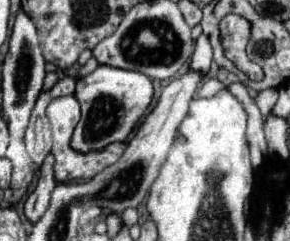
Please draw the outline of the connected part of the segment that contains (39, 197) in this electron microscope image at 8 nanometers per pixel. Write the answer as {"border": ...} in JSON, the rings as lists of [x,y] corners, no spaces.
{"border":[[[49,155],[43,163],[43,167],[39,169],[39,183],[35,187],[35,191],[27,197],[25,201],[25,217],[31,223],[37,223],[37,219],[41,219],[41,215],[47,211],[49,207],[49,197],[51,191],[55,187],[55,177],[53,177],[53,155]]]}

